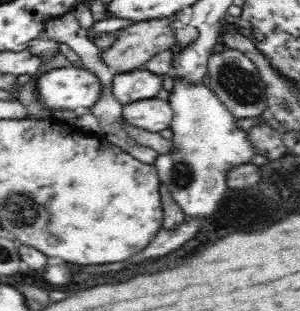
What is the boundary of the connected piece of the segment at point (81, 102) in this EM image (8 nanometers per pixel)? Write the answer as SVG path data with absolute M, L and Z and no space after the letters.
M57 68L46 71L37 76L32 82L33 92L43 110L55 114L56 111L89 111L94 106L102 93L102 84L99 79L80 68Z

